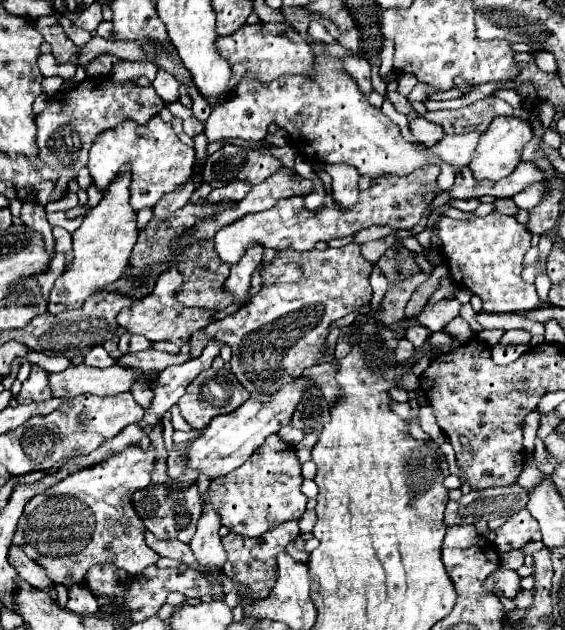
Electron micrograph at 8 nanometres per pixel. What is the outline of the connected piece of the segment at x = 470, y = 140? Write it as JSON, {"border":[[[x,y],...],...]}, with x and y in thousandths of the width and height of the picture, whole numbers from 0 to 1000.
{"border":[[[821,211],[821,214],[786,214],[772,230],[761,233],[761,240],[779,249],[786,259],[825,265],[825,259],[835,249],[835,240],[842,237],[850,221],[850,211]]]}

